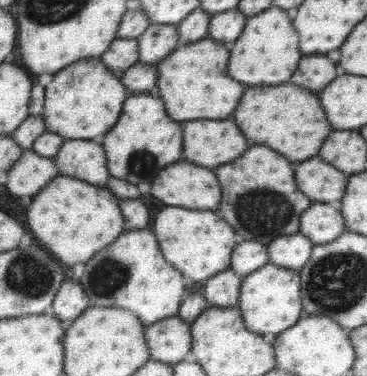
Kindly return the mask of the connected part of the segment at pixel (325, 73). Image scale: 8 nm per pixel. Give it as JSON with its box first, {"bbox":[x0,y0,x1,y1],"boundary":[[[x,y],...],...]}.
{"bbox":[288,55,336,94],"boundary":[[[306,55],[301,57],[288,82],[295,86],[301,86],[301,88],[307,88],[315,94],[320,94],[336,76],[335,61],[326,55]]]}

